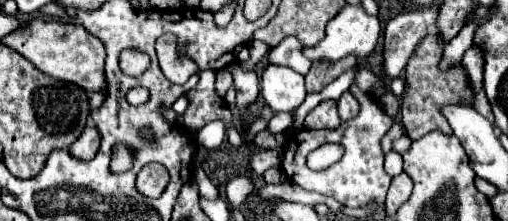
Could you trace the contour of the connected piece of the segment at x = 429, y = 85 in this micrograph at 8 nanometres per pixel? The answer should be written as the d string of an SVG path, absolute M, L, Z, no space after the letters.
M429 30L429 34L421 40L421 44L415 48L413 56L405 66L405 94L401 96L401 122L411 140L417 140L431 130L441 130L443 134L453 132L449 130L449 124L441 114L441 106L445 106L445 102L473 104L473 92L469 90L469 82L461 66L455 66L453 70L449 70L449 74L441 74L441 70L437 70L437 58L441 58L441 50L443 42L433 30Z

